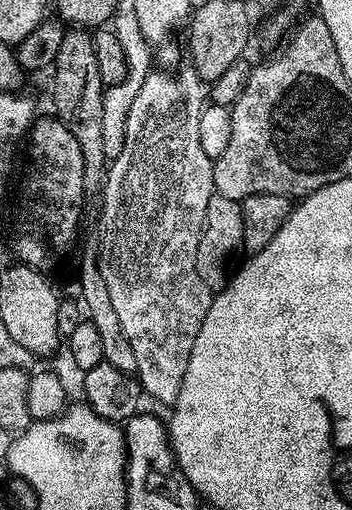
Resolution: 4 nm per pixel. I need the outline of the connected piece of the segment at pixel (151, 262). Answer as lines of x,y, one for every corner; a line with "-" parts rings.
181,66
174,70
153,70
149,73
138,95
129,106
129,122
125,122
125,146
121,146
121,154
110,161
107,179
101,184
103,196
103,217
99,220
99,257
97,263
101,270
101,278
105,278
105,287
109,290
109,298
121,321
121,330
125,330
125,338
129,338
129,346
133,346
133,354
137,357
137,379
142,391
147,392
155,400
166,406
174,405
177,394
181,390
181,382
185,378
185,366
189,362
189,354
193,350
193,342
197,342
197,330
201,330
201,322
205,322
205,314
209,314
209,306
213,299
213,289
201,278
197,270
197,246
201,242
205,210
209,206
209,198
216,195
213,182
213,161
205,154
201,146
200,123
201,110
207,104
207,88
204,81
196,74
195,68

